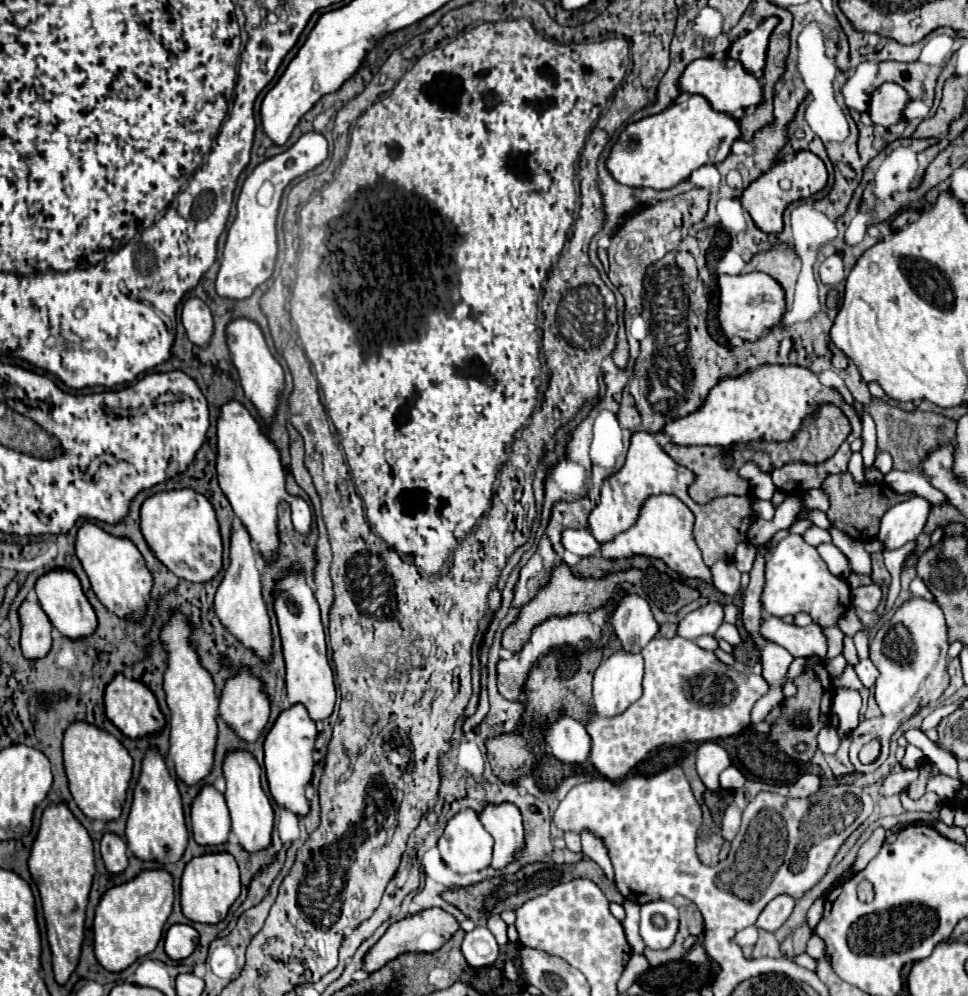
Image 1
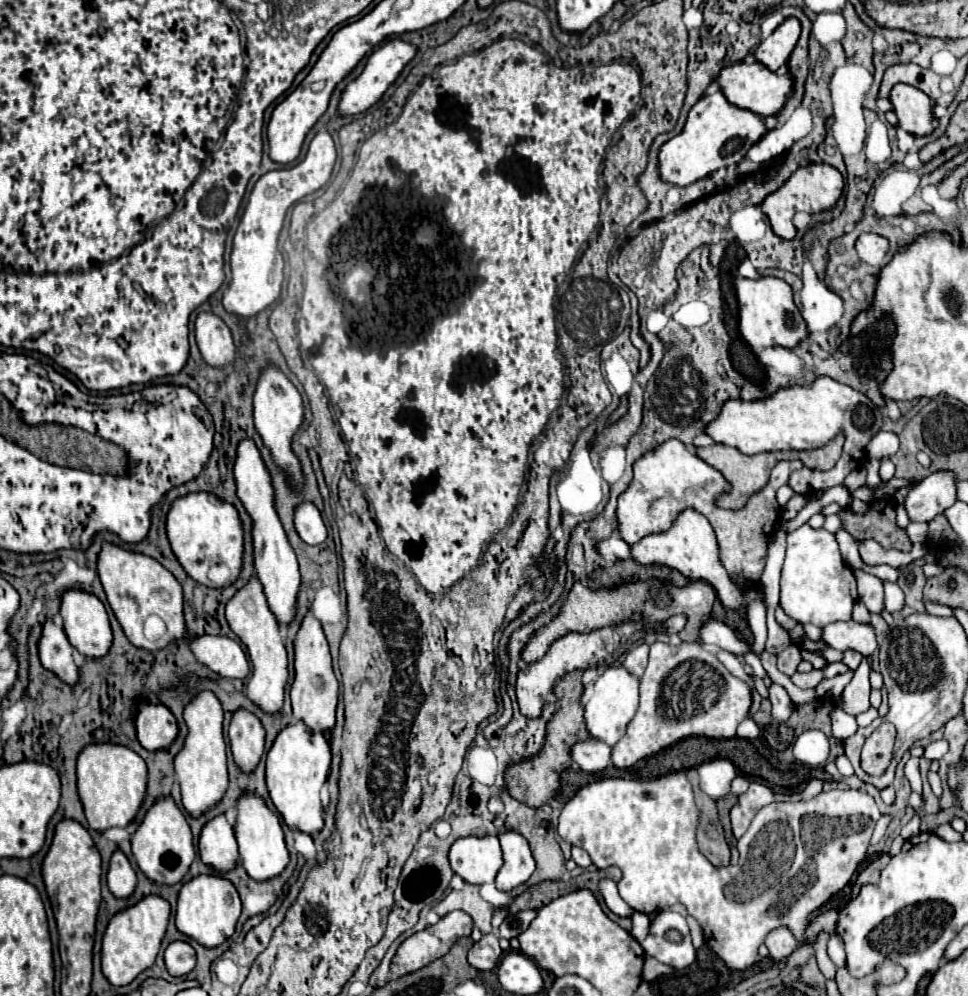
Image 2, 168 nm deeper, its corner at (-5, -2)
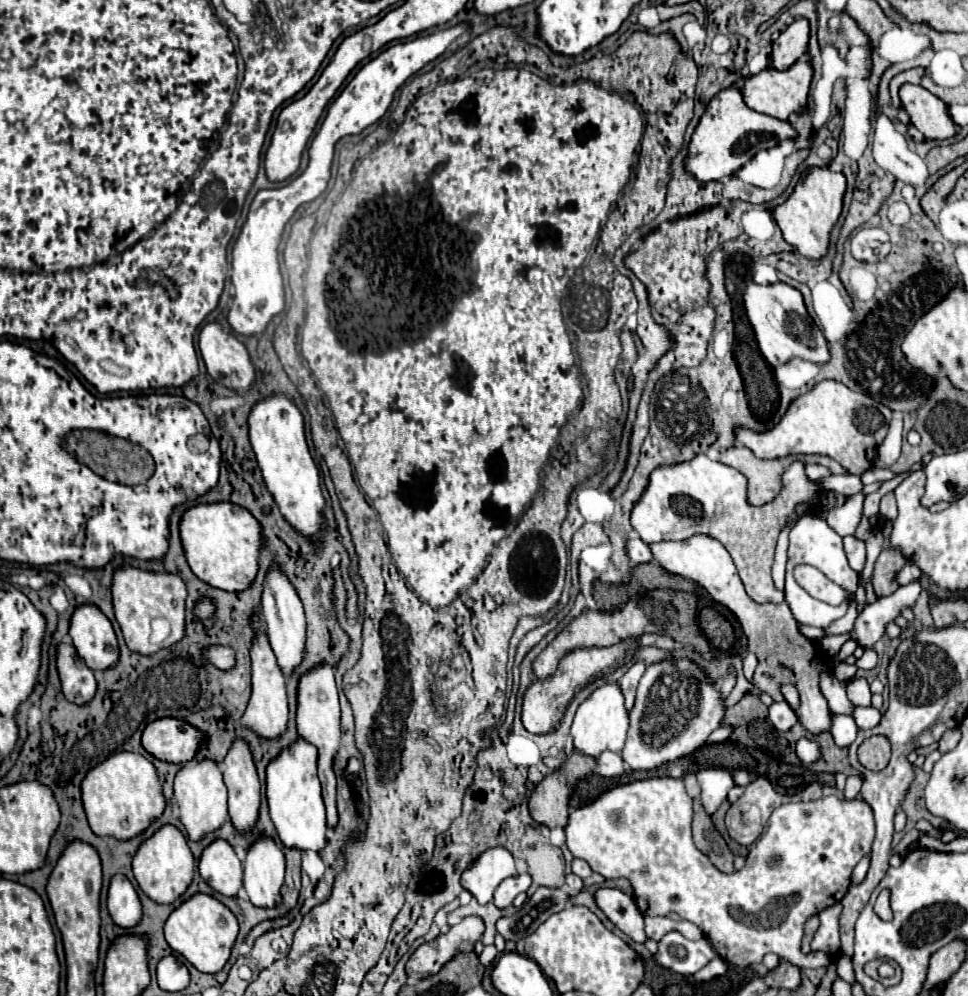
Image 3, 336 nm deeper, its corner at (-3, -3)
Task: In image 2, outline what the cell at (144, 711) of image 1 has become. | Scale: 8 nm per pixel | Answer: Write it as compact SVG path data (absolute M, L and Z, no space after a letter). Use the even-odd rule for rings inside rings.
M141 702L141 706L137 706L135 730L137 730L139 744L145 750L161 750L175 740L177 720L167 706Z

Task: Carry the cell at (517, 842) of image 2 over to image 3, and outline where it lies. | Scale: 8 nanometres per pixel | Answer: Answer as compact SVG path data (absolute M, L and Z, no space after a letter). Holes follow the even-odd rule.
M521 873L519 877L511 877L511 879L505 879L497 891L495 891L495 899L493 903L499 907L499 909L507 909L513 905L513 899L521 893L521 891L527 891L531 885L531 877L527 873Z

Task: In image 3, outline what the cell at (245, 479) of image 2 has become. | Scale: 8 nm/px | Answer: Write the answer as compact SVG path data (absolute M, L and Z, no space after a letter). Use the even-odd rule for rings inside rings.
M275 567L269 571L263 587L263 619L267 623L267 637L271 643L271 649L277 657L279 669L285 677L291 677L295 667L303 661L305 655L305 615L301 599L295 591L295 587L289 583L281 567Z

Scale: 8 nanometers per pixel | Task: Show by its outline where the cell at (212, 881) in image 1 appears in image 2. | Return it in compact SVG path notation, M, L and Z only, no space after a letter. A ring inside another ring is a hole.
M201 874L201 876L191 878L187 884L183 884L183 888L179 892L175 924L177 924L179 932L183 932L185 936L197 940L199 944L211 948L211 946L223 944L235 932L239 914L241 914L241 898L237 894L237 888L233 886L233 882L223 876Z

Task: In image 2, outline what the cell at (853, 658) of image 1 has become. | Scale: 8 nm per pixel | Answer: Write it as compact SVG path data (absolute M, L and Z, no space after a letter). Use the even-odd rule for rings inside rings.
M863 658L863 662L859 664L859 668L855 670L851 682L845 686L843 694L841 694L841 710L847 712L847 714L861 714L861 712L867 712L869 710L869 692L871 692L871 686L869 686L869 660Z

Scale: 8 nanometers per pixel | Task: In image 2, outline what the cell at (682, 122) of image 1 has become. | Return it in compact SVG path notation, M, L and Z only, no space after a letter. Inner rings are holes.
M721 92L705 94L689 110L683 130L659 148L657 170L661 170L661 180L689 186L719 168L737 164L765 132L765 124L753 112L729 104Z

